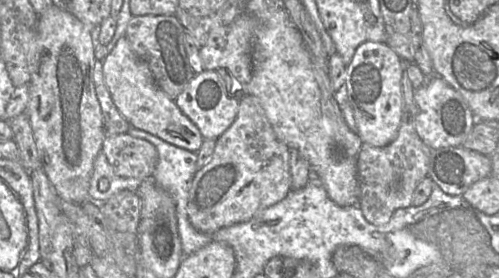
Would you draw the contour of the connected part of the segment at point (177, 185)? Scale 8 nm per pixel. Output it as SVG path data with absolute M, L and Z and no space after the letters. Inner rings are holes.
M131 127L127 133L153 144L159 155L156 169L151 177L178 204L179 219L187 214L188 190L194 174L199 169L195 152L176 147L146 131Z

